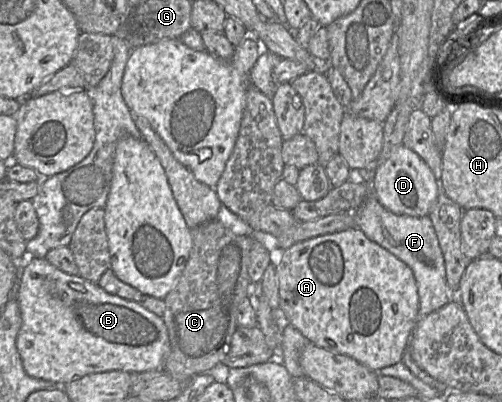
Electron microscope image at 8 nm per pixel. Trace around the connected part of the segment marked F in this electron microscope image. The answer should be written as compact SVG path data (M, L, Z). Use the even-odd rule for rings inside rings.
M372 194L353 212L353 215L355 227L412 270L419 296L418 320L442 308L455 298L455 292L447 284L444 257L428 216L414 217L394 214L382 206Z

